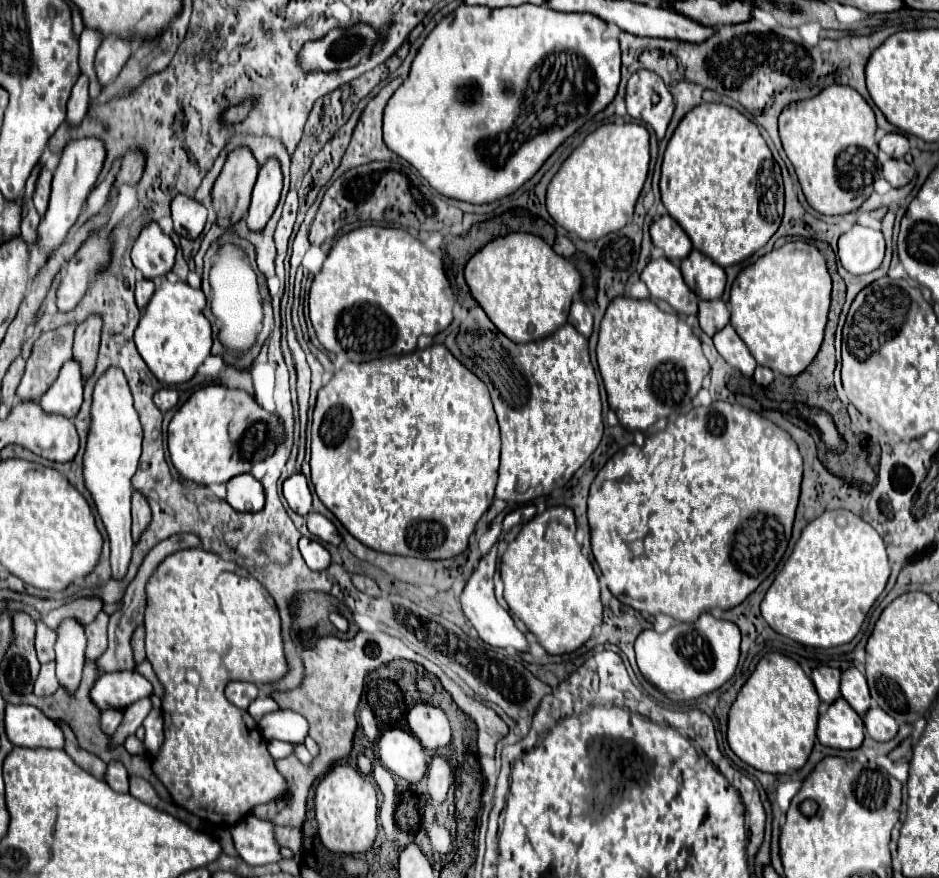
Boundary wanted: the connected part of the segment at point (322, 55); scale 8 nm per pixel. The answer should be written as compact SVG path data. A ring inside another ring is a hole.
M356 23L352 27L336 27L332 29L328 35L324 35L322 39L316 41L306 41L298 53L298 65L302 71L312 73L312 71L340 71L340 69L348 69L358 65L362 59L370 57L388 37L388 27L384 27L382 31L376 31L372 25L368 23Z

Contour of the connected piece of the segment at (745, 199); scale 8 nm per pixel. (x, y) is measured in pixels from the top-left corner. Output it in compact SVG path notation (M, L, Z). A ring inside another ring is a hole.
M702 103L694 107L676 127L662 163L660 177L662 203L688 233L694 249L712 257L722 267L742 263L764 247L770 237L778 231L784 213L784 185L778 163L760 135L756 123L744 117L740 111L722 103Z

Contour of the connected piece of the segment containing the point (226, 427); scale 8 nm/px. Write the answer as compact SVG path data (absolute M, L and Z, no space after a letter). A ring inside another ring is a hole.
M206 385L192 393L168 425L170 459L186 481L200 485L226 483L236 475L250 473L254 463L266 459L272 417L274 413L266 413L266 409L242 389Z

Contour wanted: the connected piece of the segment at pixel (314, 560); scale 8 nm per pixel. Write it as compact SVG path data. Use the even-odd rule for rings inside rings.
M300 537L300 553L306 565L314 571L324 571L330 565L330 553L310 537Z

